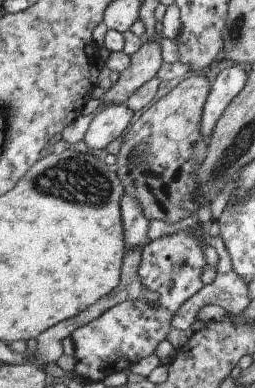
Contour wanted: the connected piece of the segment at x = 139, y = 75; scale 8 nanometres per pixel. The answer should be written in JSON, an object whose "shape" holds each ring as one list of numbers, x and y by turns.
{"shape":[[145,43,130,56,129,67,119,74,116,83,112,83,111,88,103,94,101,103,105,103,106,107,111,104,125,104,133,93,157,75,161,65,163,60,159,45]]}

